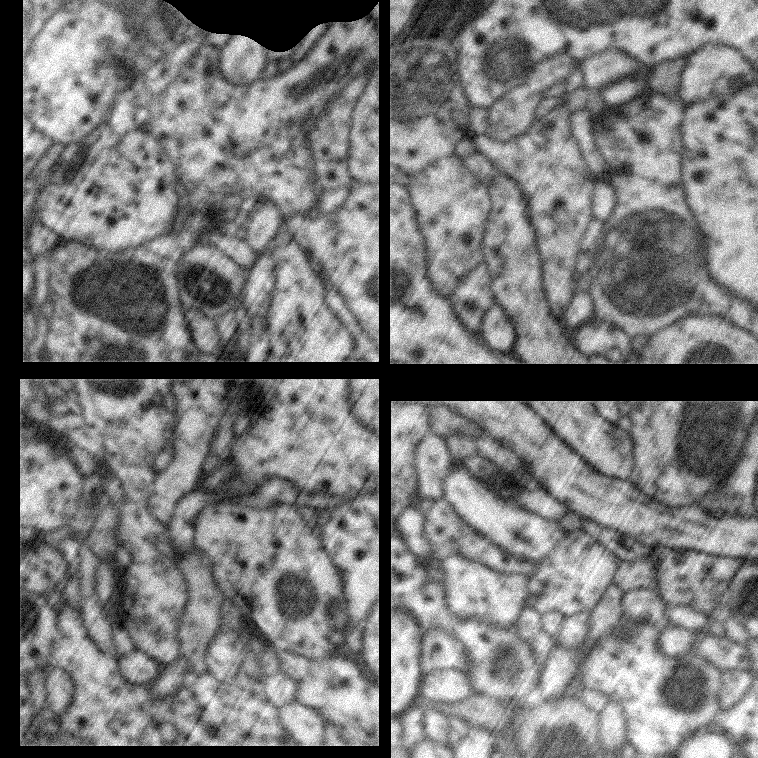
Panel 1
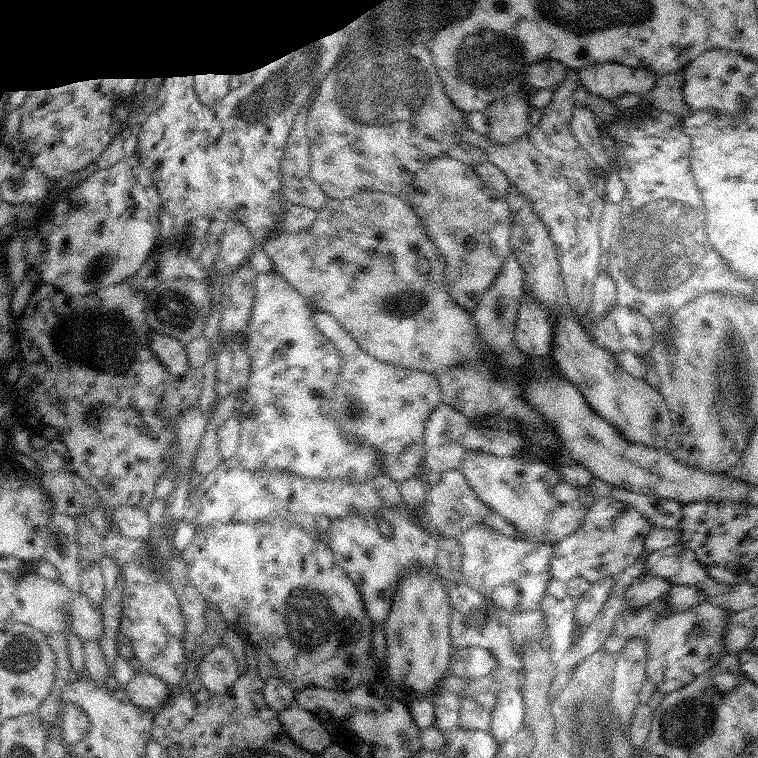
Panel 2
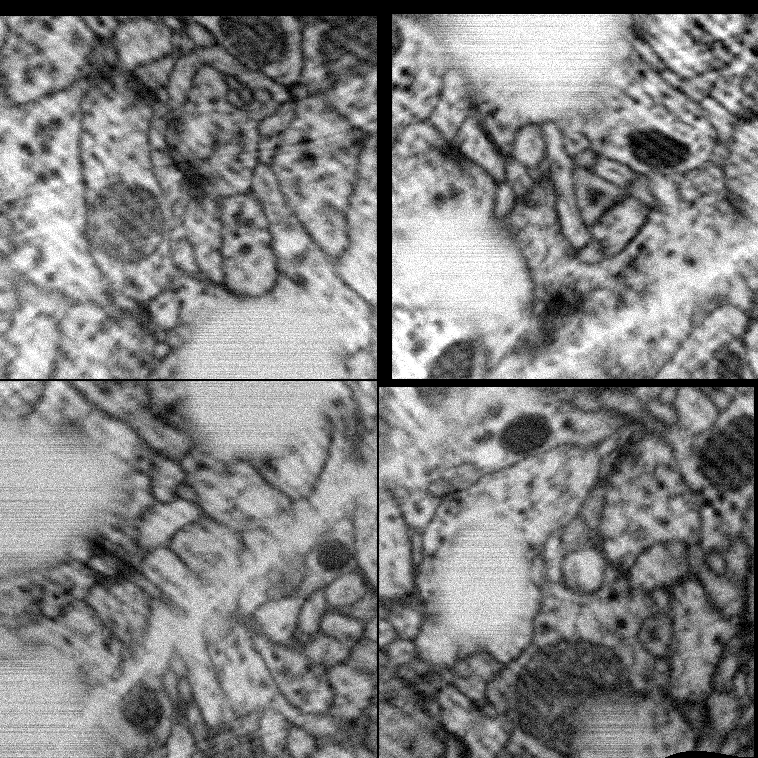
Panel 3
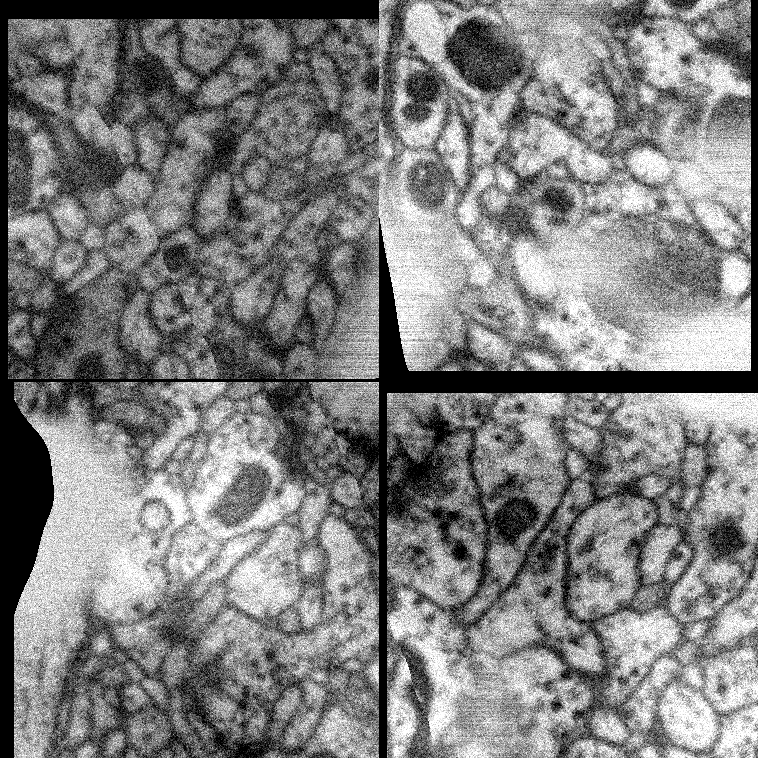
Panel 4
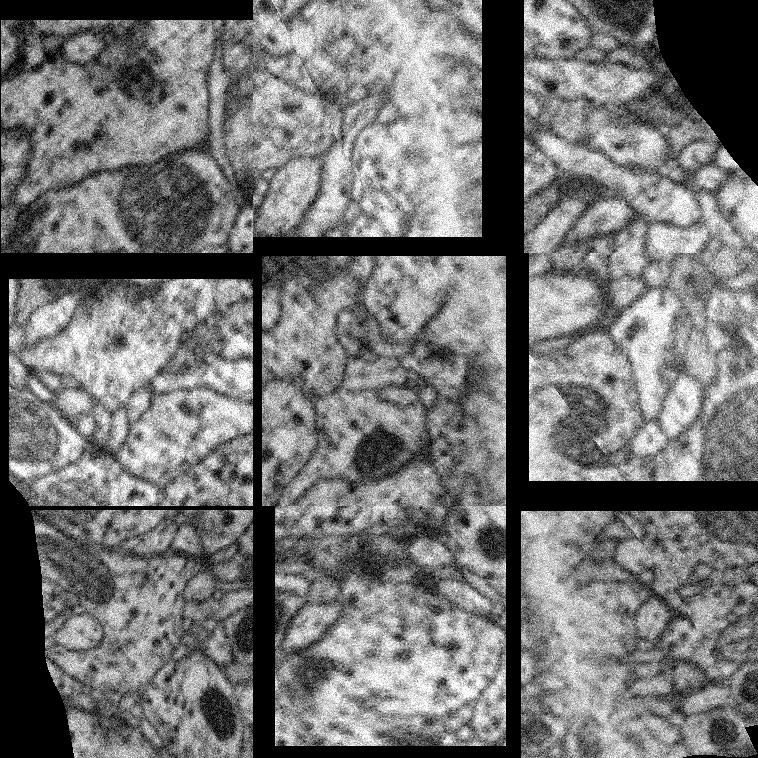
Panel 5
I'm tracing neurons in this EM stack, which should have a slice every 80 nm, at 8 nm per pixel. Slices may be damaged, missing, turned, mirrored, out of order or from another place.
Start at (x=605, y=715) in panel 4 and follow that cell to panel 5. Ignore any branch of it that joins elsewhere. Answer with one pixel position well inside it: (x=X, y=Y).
(x=307, y=348)

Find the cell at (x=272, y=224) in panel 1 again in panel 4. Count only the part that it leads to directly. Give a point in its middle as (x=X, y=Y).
(x=350, y=490)

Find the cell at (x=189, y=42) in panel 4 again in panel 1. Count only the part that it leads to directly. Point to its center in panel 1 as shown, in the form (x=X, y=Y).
(x=506, y=524)

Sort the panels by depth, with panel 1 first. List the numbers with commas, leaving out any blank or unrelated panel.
1, 2, 5, 3, 4

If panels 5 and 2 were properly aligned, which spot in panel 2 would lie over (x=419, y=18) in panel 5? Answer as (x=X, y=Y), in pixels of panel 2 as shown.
(x=700, y=590)

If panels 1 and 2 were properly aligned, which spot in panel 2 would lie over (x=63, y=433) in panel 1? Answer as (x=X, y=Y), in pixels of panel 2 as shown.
(x=26, y=458)

